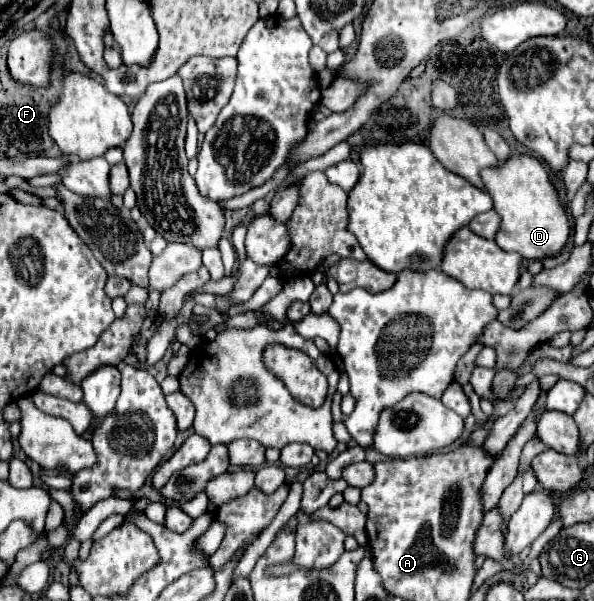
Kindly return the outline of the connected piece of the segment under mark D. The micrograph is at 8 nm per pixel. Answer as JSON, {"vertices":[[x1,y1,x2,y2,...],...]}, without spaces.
{"vertices":[[512,155,506,163,500,163,498,169,484,169,482,181,494,201,494,211,502,217,502,227,494,241,504,251,516,251,524,259,546,259,566,247,570,221,548,171,536,157]]}

